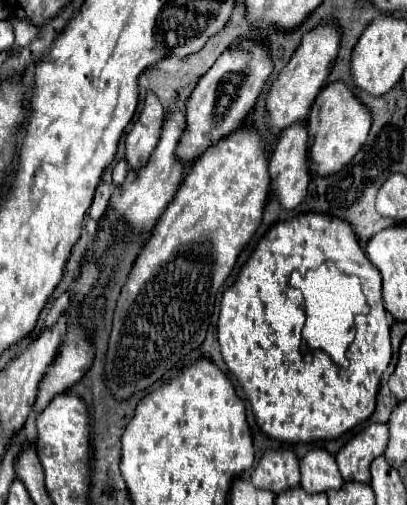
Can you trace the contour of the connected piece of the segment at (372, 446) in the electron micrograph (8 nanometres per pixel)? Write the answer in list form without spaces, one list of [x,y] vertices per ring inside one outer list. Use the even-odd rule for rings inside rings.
[[[370,424],[366,430],[356,434],[338,454],[336,462],[346,482],[370,484],[370,464],[382,456],[388,444],[388,426]]]

